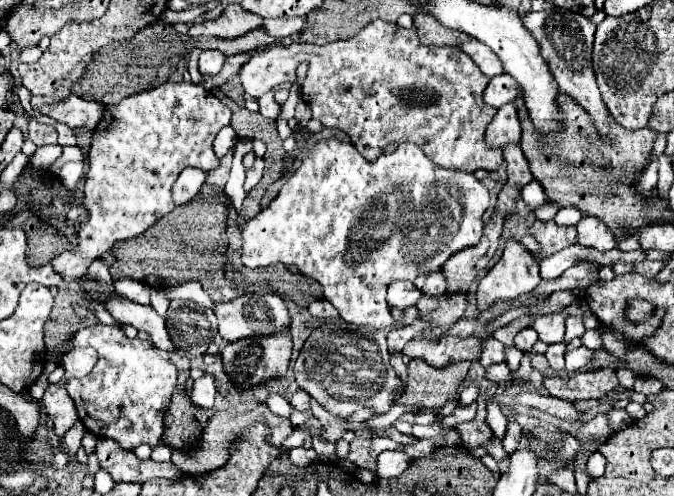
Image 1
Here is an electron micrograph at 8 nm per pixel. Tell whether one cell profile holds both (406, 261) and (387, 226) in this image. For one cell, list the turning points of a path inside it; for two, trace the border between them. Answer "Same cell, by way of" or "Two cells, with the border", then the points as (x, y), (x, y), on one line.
Same cell, by way of (396, 256), (396, 237)

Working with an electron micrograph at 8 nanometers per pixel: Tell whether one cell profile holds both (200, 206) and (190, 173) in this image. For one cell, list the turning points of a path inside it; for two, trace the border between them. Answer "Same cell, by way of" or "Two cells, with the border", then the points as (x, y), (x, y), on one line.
Two cells, with the border (177, 206), (187, 205), (199, 194), (201, 188), (205, 185)

